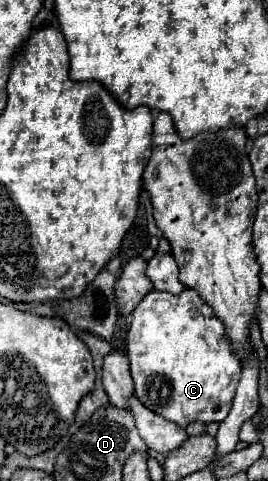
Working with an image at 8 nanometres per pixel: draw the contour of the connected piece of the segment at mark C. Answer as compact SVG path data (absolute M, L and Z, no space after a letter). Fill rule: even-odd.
M184 288L182 294L160 290L148 292L132 312L126 354L130 358L134 392L152 412L176 422L180 428L190 422L222 422L228 416L240 380L240 356L236 356L236 350L226 336L224 322L216 318L212 306L208 306L194 288Z

